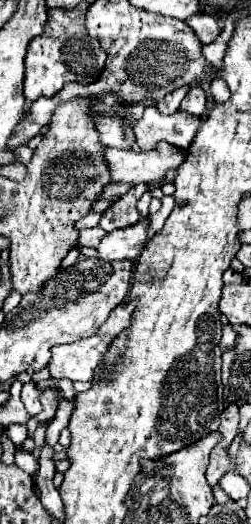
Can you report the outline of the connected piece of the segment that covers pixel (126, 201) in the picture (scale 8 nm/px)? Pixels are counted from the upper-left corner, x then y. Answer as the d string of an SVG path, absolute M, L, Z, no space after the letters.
M145 183L133 187L127 195L123 195L111 209L107 209L101 217L99 227L103 227L105 231L115 231L115 229L125 229L131 227L139 221L139 213L135 209L137 199L147 191L149 187Z

